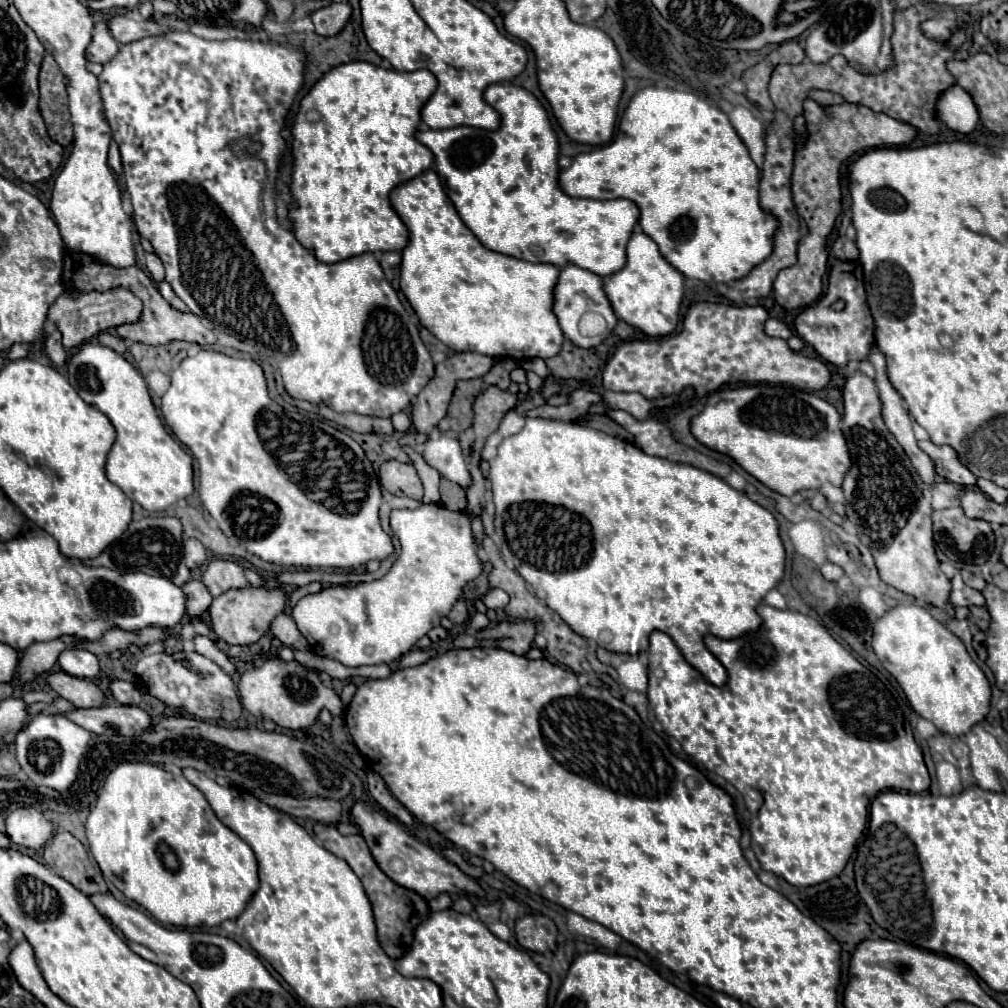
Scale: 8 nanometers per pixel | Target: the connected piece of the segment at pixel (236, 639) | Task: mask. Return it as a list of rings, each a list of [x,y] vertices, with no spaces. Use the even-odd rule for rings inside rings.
[[[245,587],[245,589],[229,589],[213,599],[209,607],[211,627],[219,639],[229,645],[251,645],[257,643],[263,635],[269,633],[273,619],[285,611],[287,605],[287,591],[281,587]]]

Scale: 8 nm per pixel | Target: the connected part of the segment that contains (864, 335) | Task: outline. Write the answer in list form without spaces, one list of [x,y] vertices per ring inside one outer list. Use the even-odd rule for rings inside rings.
[[[839,261],[829,271],[829,285],[827,295],[823,295],[817,303],[803,309],[803,313],[795,319],[795,329],[803,341],[807,341],[821,359],[833,365],[847,365],[853,361],[863,361],[871,355],[871,349],[875,345],[873,335],[873,317],[867,307],[865,299],[865,285],[863,285],[863,267],[857,265],[857,261]],[[835,301],[845,301],[845,307],[841,311],[833,309]]]

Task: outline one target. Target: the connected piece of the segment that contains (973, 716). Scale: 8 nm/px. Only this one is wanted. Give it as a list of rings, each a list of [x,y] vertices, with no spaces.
[[[899,603],[873,625],[873,651],[881,665],[897,679],[911,707],[945,735],[965,735],[989,713],[991,687],[985,673],[971,659],[965,645],[925,607]]]

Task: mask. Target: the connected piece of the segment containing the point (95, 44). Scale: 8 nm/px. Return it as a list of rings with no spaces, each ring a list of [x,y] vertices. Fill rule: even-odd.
[[[101,21],[101,23],[95,25],[93,41],[91,41],[89,49],[87,49],[87,59],[105,65],[111,57],[117,55],[119,47],[121,47],[121,45],[113,39],[113,35],[111,35],[111,31],[109,31],[109,25],[107,25],[105,21]]]

